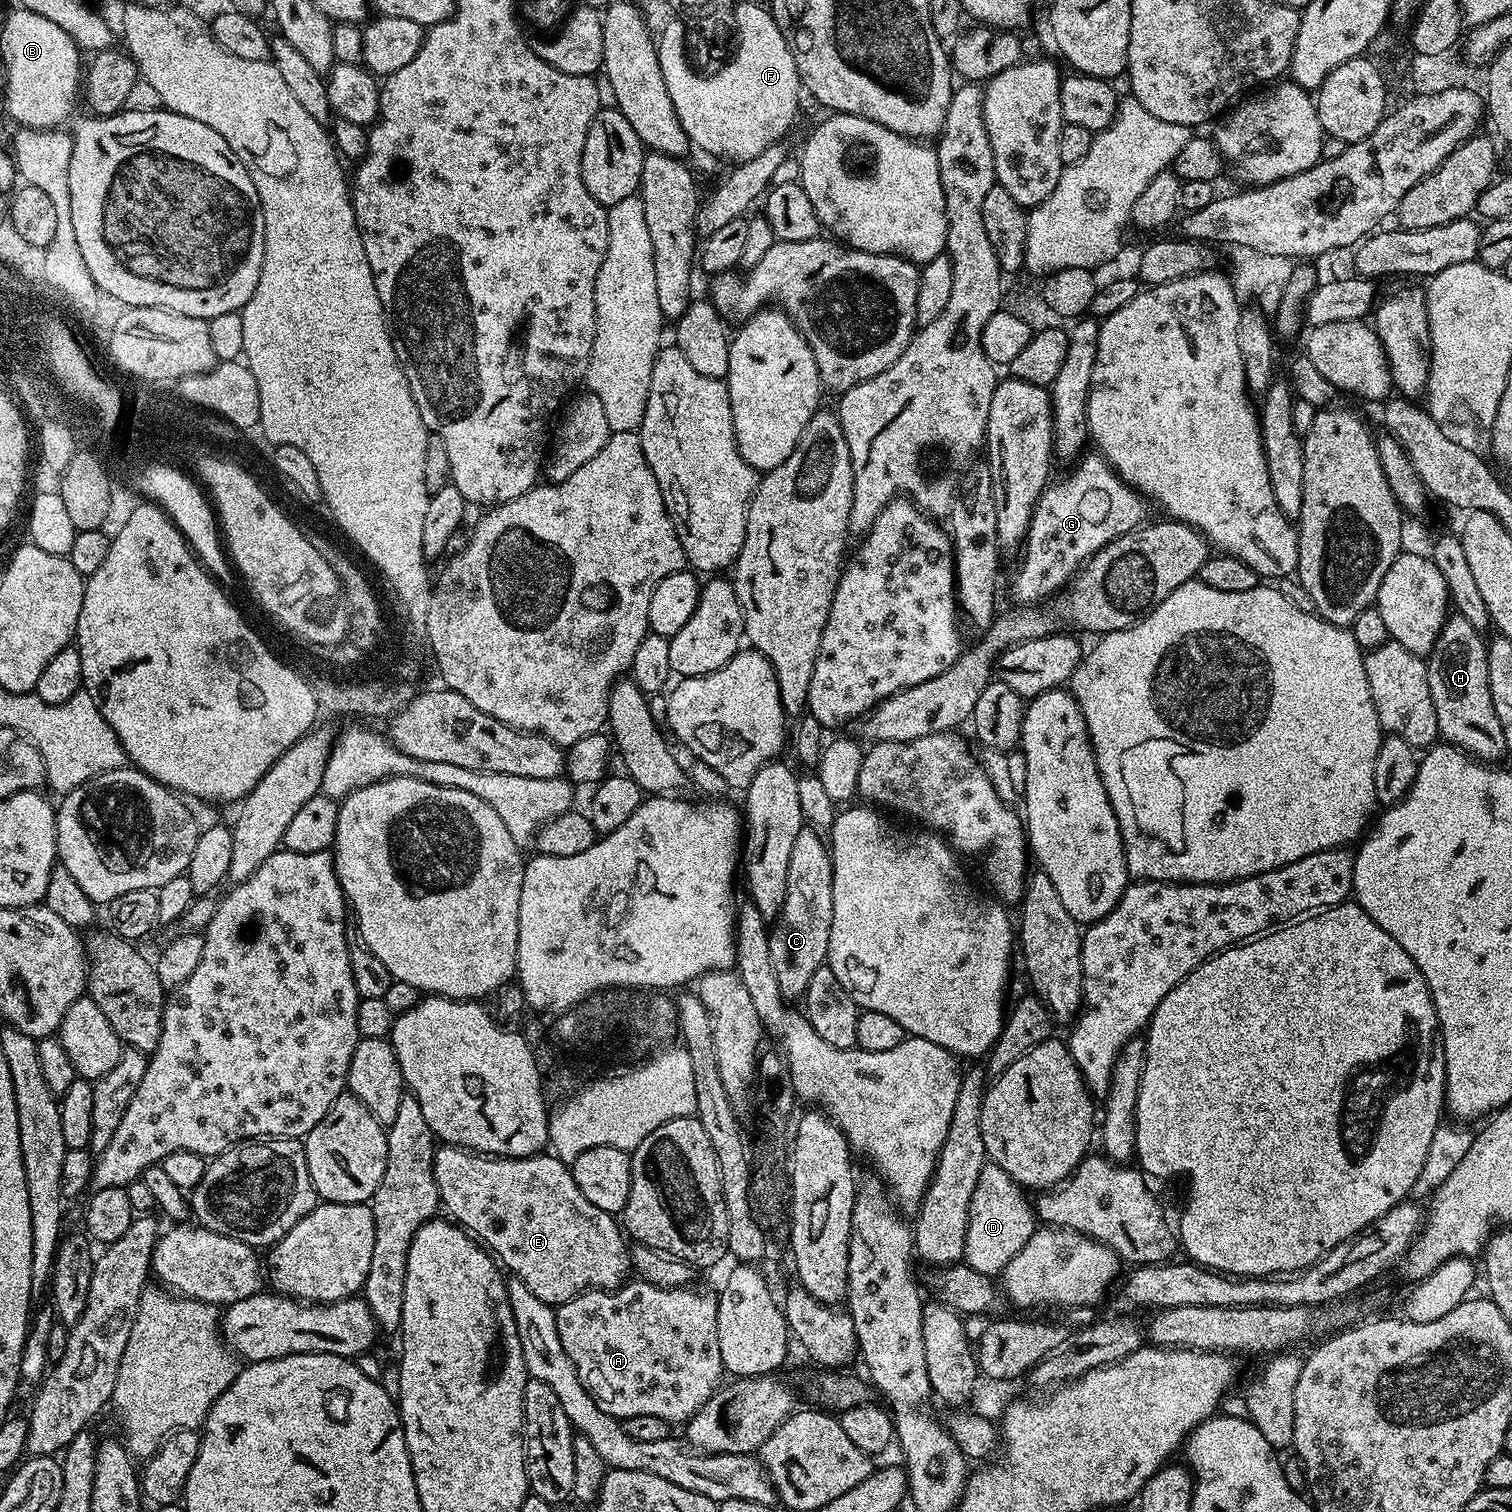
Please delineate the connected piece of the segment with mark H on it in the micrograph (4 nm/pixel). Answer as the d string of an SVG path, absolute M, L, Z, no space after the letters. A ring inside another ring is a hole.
M1459 614L1445 620L1432 651L1426 657L1430 698L1434 702L1434 714L1438 718L1439 739L1453 744L1481 762L1500 762L1505 759L1506 738L1502 738L1502 725L1494 714L1494 701L1490 699L1490 682L1485 637L1466 618Z

